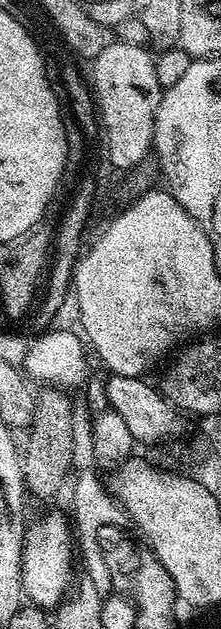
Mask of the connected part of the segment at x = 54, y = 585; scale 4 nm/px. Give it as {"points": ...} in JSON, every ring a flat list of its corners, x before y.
{"points":[[52,511,49,515,42,516,37,523,27,524,20,562,20,586,23,598,31,606,52,609,63,603,74,583,72,551,74,555,74,531,67,514,59,515]]}

